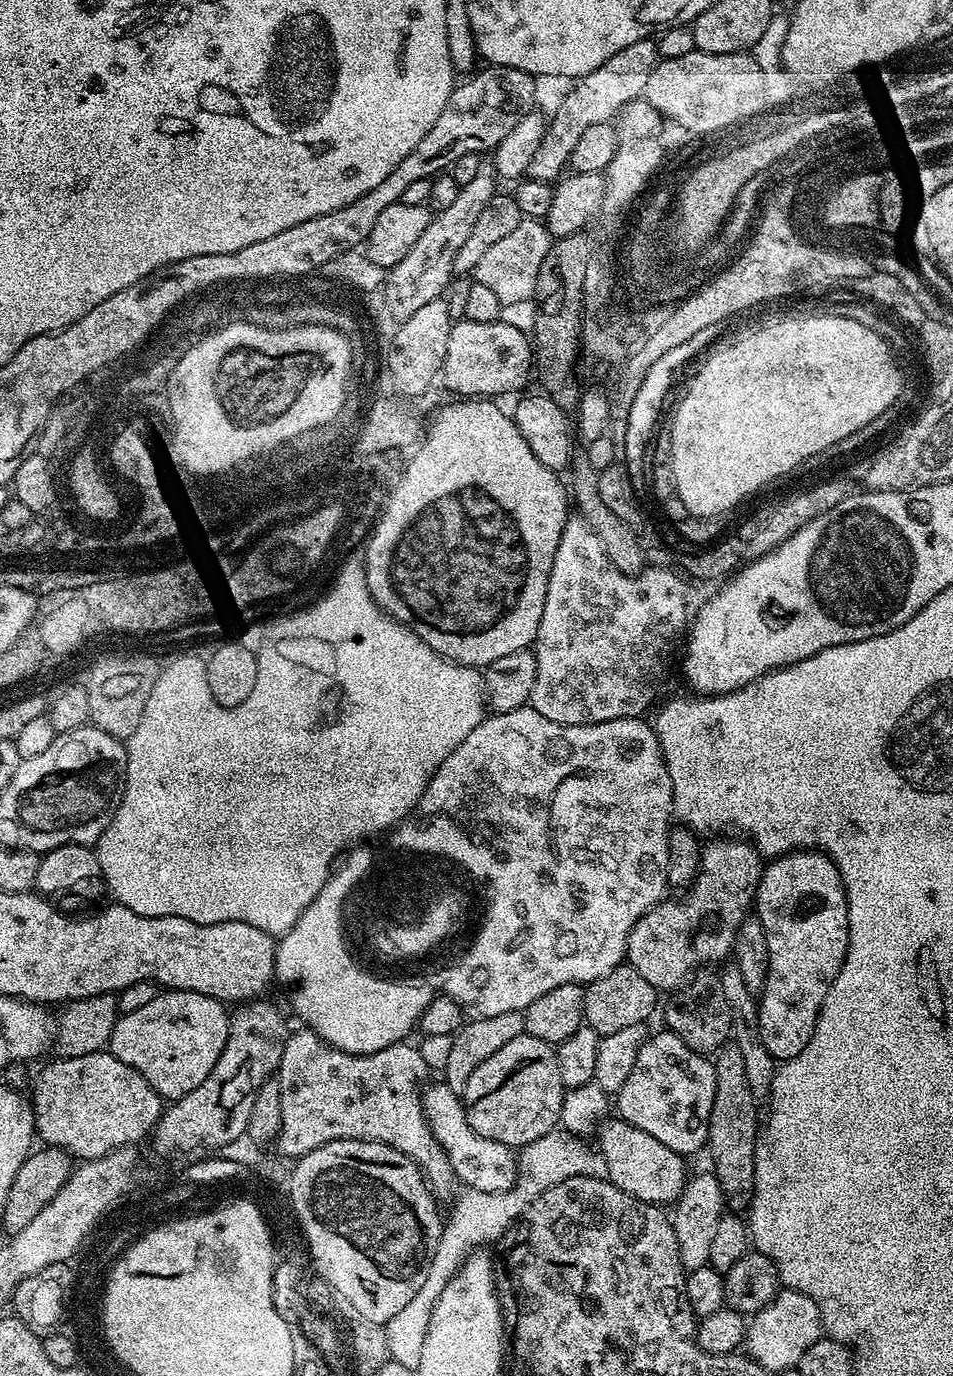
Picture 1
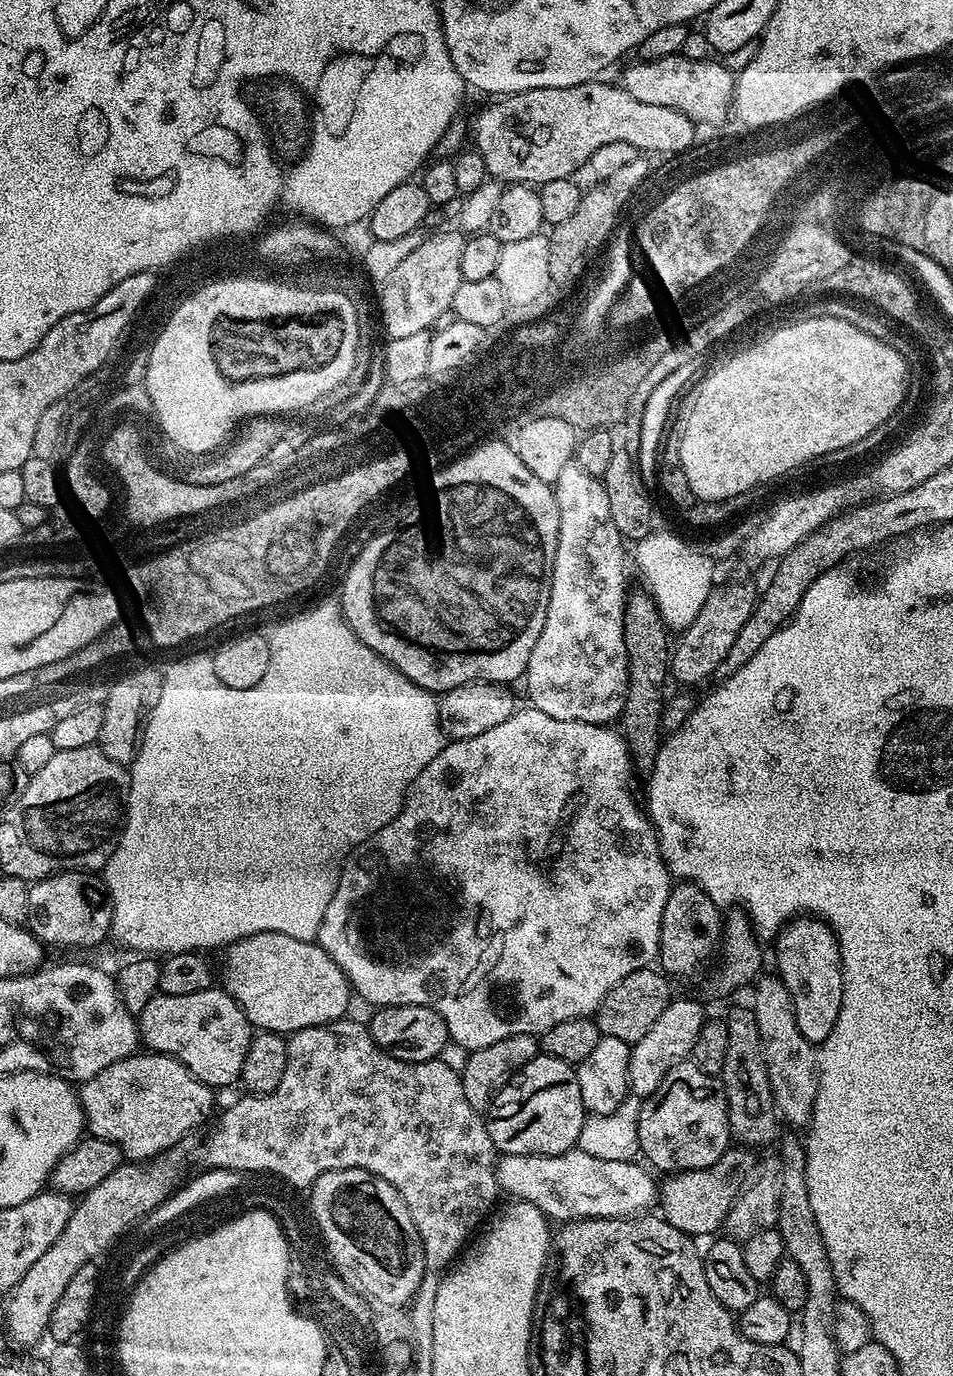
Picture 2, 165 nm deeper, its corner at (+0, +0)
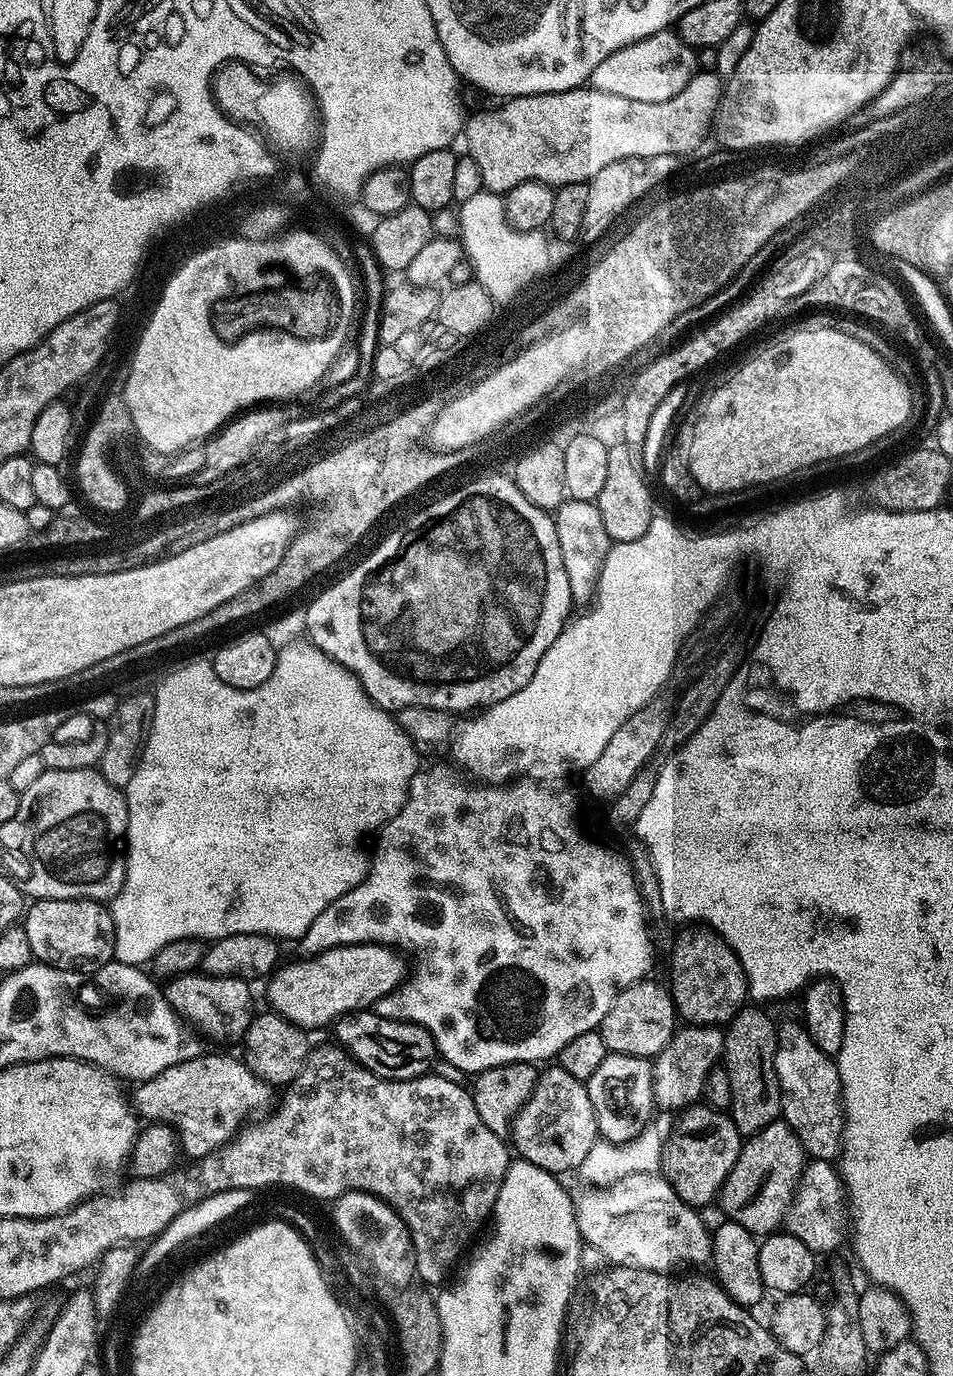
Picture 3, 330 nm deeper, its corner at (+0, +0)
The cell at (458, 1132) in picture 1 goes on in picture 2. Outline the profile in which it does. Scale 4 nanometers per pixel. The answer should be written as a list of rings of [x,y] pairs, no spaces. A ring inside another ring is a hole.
[[[579,1146],[571,1152],[550,1154],[549,1156],[513,1156],[501,1155],[496,1162],[496,1183],[501,1193],[509,1192],[512,1200],[525,1200],[534,1206],[545,1217],[556,1219],[556,1222],[569,1220],[618,1220],[632,1218],[657,1203],[658,1184],[652,1181],[653,1173],[647,1167],[639,1168],[639,1163],[623,1160],[610,1162],[606,1158],[594,1158],[594,1154],[586,1154]]]

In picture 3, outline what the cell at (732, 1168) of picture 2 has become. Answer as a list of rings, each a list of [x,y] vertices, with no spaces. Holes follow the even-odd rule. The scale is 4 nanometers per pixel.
[[[778,1119],[741,1143],[738,1158],[720,1188],[718,1205],[731,1223],[746,1226],[753,1236],[763,1238],[781,1227],[805,1163],[806,1153],[794,1130]]]

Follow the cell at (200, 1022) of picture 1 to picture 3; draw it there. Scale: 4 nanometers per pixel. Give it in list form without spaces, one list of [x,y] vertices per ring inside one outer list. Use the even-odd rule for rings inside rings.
[[[189,974],[167,981],[162,991],[168,1005],[176,1011],[185,1025],[193,1029],[196,1027],[195,1031],[201,1037],[209,1036],[210,1039],[224,1044],[227,1040],[239,1041],[250,1026],[254,1009],[252,992],[248,988],[251,988],[249,981],[239,980],[233,976]]]

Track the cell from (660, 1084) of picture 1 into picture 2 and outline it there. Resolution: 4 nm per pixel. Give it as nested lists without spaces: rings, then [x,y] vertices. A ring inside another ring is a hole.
[[[691,1059],[681,1060],[662,1078],[654,1094],[643,1097],[638,1114],[638,1142],[639,1155],[645,1156],[653,1169],[661,1168],[664,1174],[693,1172],[718,1162],[730,1147],[723,1083],[703,1072]]]

